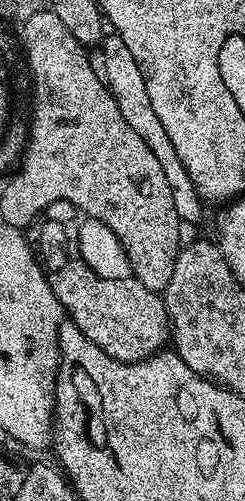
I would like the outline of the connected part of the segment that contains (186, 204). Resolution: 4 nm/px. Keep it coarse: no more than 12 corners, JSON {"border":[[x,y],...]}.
{"border":[[105,35],[102,79],[122,118],[154,150],[185,225],[202,201],[156,120],[134,54]]}

